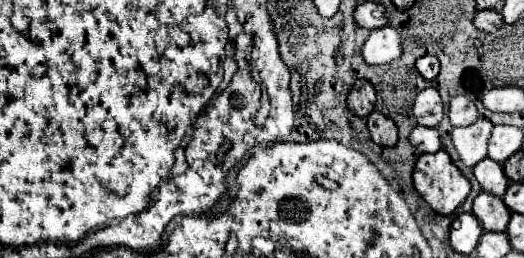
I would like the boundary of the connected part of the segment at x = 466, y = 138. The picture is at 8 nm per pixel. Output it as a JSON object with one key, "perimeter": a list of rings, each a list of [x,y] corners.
{"perimeter":[[[478,119],[468,127],[456,127],[452,131],[452,145],[466,167],[474,167],[486,157],[486,141],[490,139],[492,127],[488,119]]]}

